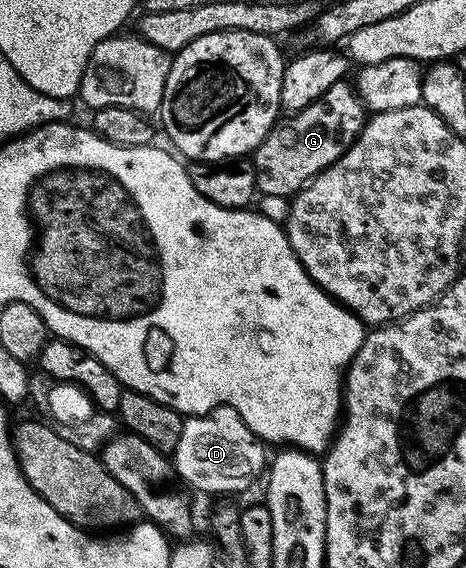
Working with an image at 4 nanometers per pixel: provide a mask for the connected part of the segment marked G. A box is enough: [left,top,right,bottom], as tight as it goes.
[251,80,367,199]

